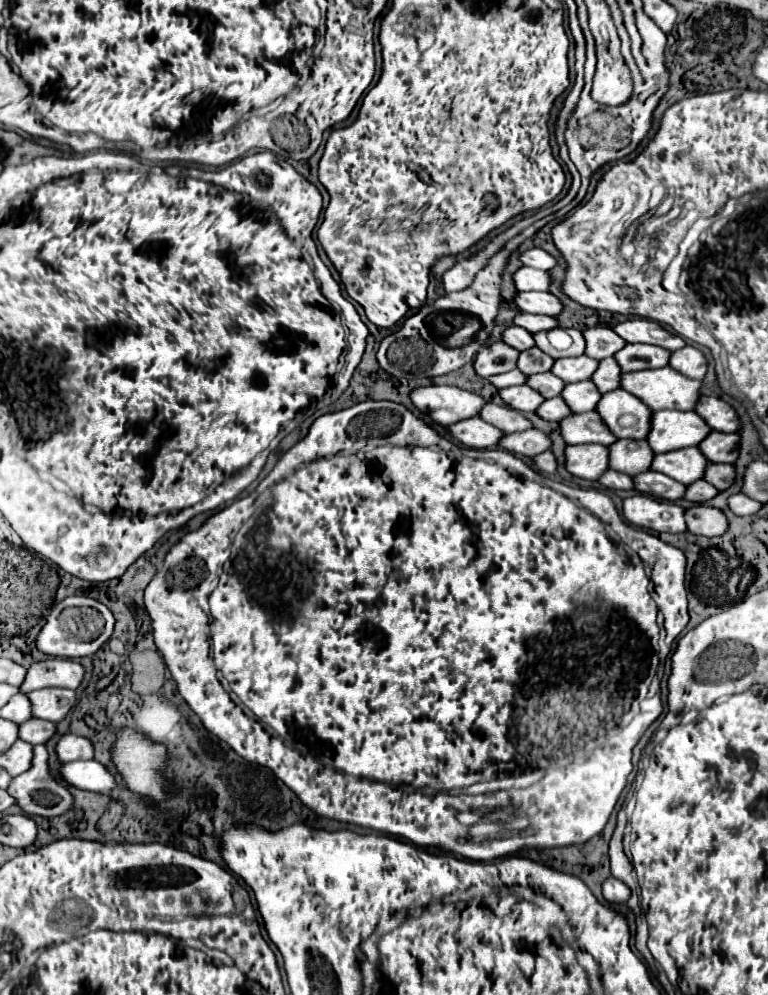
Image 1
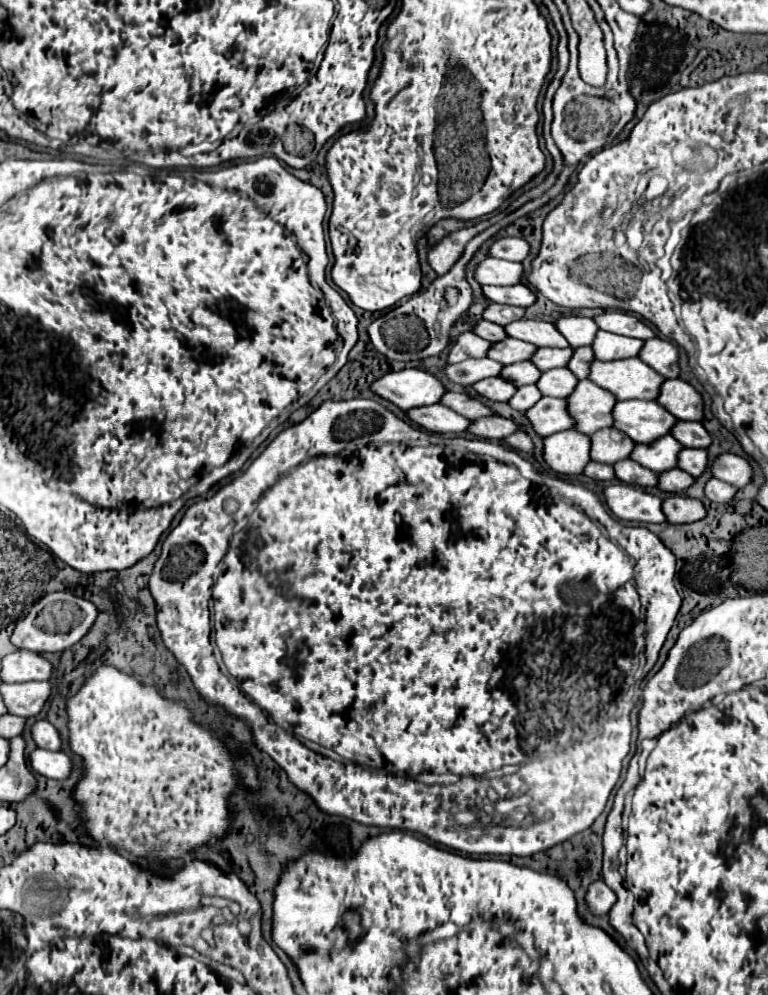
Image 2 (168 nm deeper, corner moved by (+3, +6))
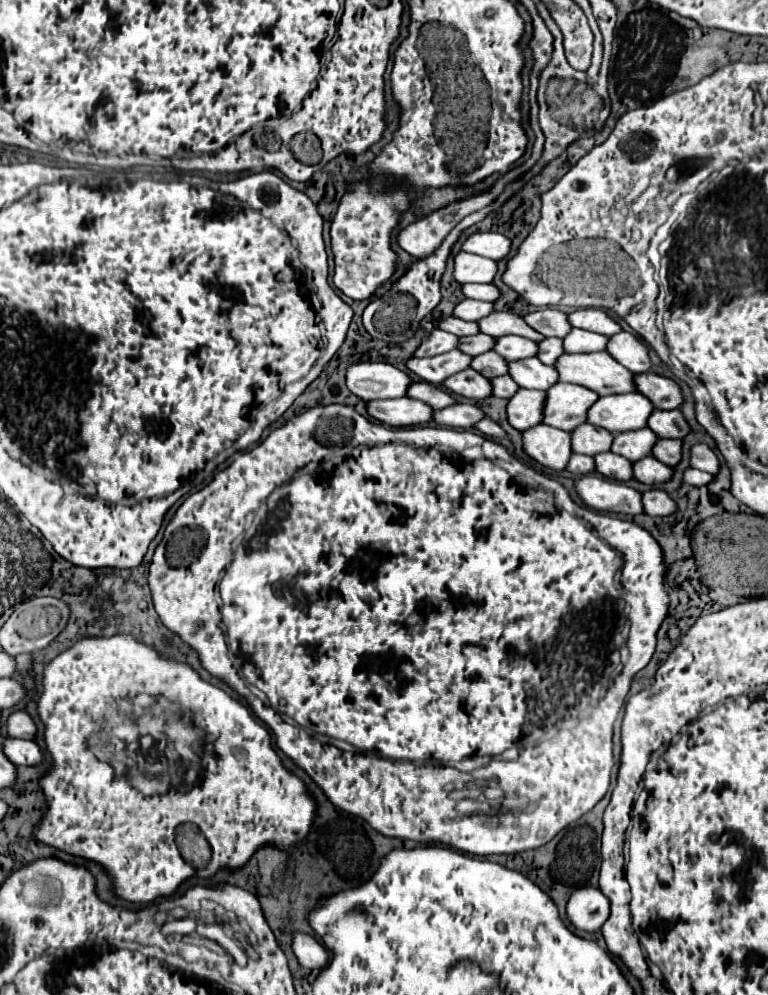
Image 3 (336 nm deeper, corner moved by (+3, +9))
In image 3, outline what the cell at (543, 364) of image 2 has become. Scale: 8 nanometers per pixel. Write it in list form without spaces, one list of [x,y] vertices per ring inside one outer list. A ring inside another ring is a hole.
[[[499,336],[495,338],[493,352],[505,356],[505,360],[521,360],[537,354],[537,344],[521,336]]]

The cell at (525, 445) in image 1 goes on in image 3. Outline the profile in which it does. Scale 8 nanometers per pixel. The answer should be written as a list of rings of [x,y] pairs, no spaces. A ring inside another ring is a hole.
[[[453,404],[449,408],[435,410],[431,422],[439,424],[439,426],[443,424],[449,428],[473,428],[473,424],[479,422],[481,418],[485,418],[481,408],[477,408],[473,404]]]

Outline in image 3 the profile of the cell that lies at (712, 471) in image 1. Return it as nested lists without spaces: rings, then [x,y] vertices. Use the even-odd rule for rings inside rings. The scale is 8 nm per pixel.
[[[657,440],[651,456],[673,468],[681,460],[681,440]]]

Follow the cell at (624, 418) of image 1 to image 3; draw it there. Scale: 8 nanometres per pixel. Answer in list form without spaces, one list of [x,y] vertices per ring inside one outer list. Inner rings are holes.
[[[553,384],[545,398],[543,424],[571,432],[579,424],[585,422],[585,414],[589,406],[599,398],[593,390],[577,386],[577,384]]]

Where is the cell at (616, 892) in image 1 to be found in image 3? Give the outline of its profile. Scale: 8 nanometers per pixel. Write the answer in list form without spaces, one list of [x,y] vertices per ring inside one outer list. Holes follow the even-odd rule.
[[[583,886],[571,892],[565,906],[567,920],[583,932],[599,932],[609,918],[609,900],[599,888]]]

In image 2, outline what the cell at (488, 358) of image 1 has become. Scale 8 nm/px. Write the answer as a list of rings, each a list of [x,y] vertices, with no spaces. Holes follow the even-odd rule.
[[[463,333],[457,341],[453,341],[449,349],[449,363],[461,363],[465,359],[483,359],[489,353],[489,343],[487,339],[481,339],[479,335],[473,333]]]

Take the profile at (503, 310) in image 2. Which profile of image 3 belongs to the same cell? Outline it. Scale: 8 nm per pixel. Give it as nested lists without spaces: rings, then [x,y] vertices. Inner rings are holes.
[[[469,298],[461,300],[453,308],[453,316],[461,318],[461,320],[473,320],[473,322],[491,314],[491,312],[493,312],[493,304],[485,304],[481,300],[469,300]]]

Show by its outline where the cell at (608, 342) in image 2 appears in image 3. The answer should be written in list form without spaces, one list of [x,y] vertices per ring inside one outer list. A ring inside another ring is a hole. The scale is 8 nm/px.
[[[575,328],[573,332],[569,332],[569,336],[563,338],[563,344],[565,344],[565,352],[597,352],[597,350],[605,350],[607,340],[609,340],[607,336]]]

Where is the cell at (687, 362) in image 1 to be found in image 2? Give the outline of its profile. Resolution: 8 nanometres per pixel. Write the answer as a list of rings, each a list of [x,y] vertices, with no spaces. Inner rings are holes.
[[[649,339],[645,341],[645,347],[639,355],[649,367],[653,367],[657,373],[661,373],[667,379],[679,377],[679,347],[669,339]]]

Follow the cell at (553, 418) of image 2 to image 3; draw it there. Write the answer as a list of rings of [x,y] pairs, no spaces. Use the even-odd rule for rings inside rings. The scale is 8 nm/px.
[[[527,388],[517,390],[515,396],[511,396],[509,404],[507,404],[509,424],[521,432],[535,426],[535,424],[541,424],[543,404],[545,404],[545,392],[527,390]]]

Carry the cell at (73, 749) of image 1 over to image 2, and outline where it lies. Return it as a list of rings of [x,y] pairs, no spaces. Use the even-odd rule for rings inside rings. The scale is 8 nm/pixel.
[[[47,719],[35,723],[35,727],[33,727],[33,739],[35,739],[37,747],[41,747],[41,749],[61,751],[61,747],[63,747],[59,731]]]

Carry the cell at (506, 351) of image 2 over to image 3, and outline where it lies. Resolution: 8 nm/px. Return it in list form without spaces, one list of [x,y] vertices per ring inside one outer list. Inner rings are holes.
[[[473,334],[473,336],[463,336],[459,338],[461,344],[457,344],[457,350],[469,354],[469,356],[477,356],[483,354],[487,350],[493,348],[493,338],[487,334]]]

